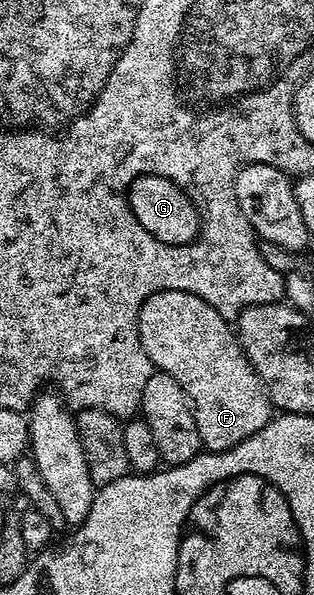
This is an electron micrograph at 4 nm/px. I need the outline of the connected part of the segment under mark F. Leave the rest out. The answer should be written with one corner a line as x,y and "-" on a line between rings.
160,291
153,293
140,307
138,316
140,343
148,359
159,373
172,375
186,392
196,419
196,431
200,431
203,446
211,453
223,453
239,445
244,439
256,435
272,420
272,402
260,375
246,357
242,344
227,318
220,316
204,299
184,291

